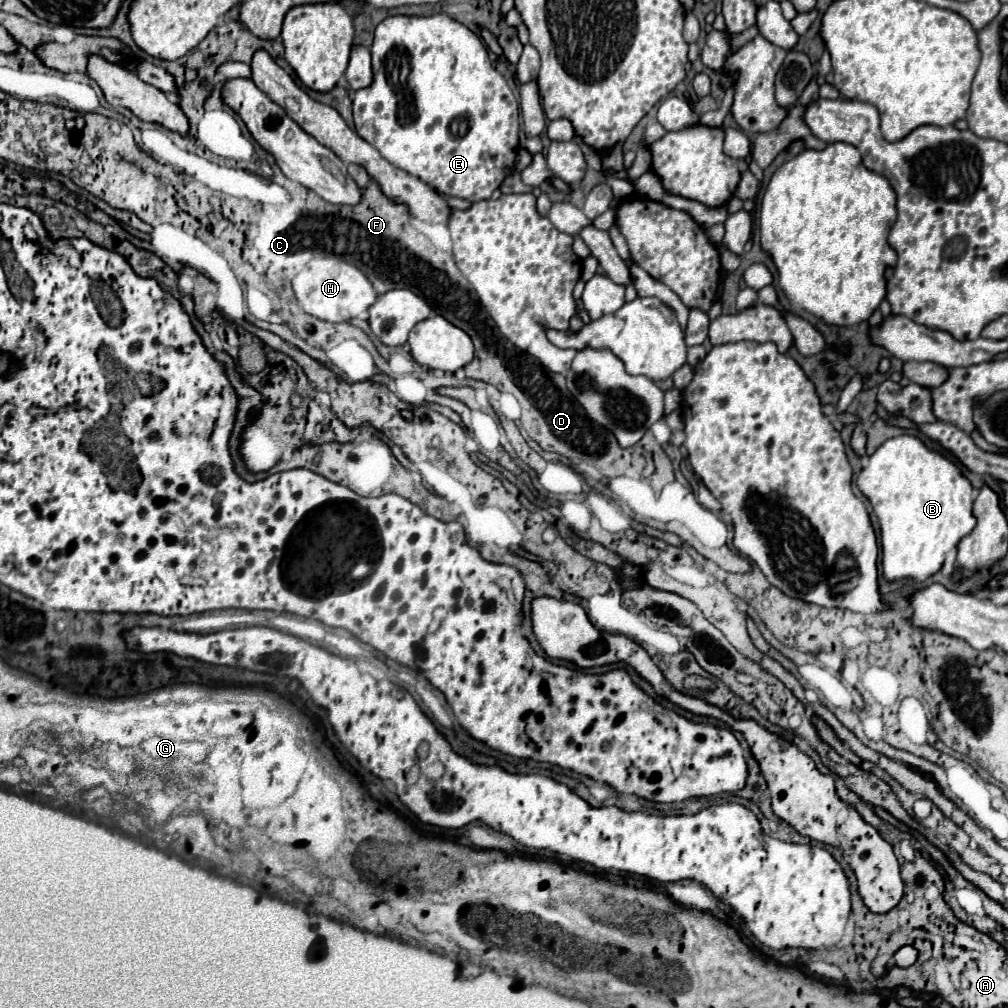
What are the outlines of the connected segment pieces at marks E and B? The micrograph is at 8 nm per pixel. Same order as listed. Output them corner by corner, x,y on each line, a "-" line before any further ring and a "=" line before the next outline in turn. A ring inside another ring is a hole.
394,15
384,19
374,33
374,43
372,43
372,69
374,69
374,83
366,89
356,91
354,95
354,125
356,131
362,139
366,139
368,143
372,143
380,155
390,161
394,167
420,177
424,183
428,183
430,187
434,187
440,193
446,195
456,195
462,199
468,199
470,203
474,201
482,201
488,199
494,189
500,187
500,183
514,171
514,161
516,161
516,153
520,147
520,107
518,101
512,93
512,89
508,87
506,79
492,67
490,57
488,57
488,49
484,45
484,41
472,33
468,27
464,27
462,23
450,19
448,15
432,15
432,17
404,17
404,15
=
900,435
882,443
876,453
868,457
866,467
856,479
856,485
868,497
874,513
878,515
882,527
882,569
884,577
890,581
904,577
914,581
928,579
940,571
946,553
954,549
958,541
966,537
976,525
976,517
972,515
972,483
962,475
956,463
926,447
916,435

